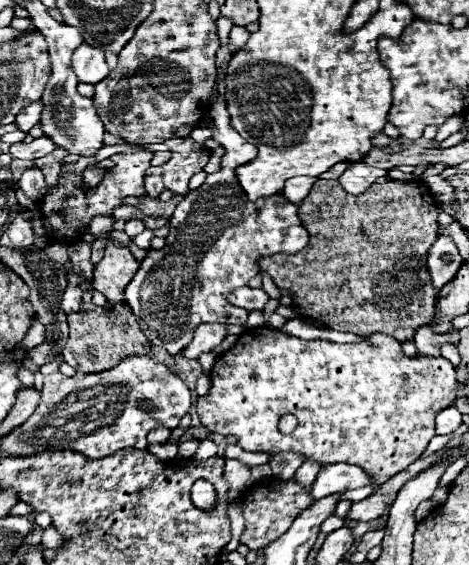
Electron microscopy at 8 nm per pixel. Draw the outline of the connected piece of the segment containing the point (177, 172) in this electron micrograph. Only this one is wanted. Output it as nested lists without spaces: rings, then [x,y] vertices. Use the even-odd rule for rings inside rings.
[[[192,138],[184,140],[178,146],[172,146],[172,158],[150,170],[146,170],[146,192],[152,198],[158,198],[158,194],[168,188],[174,194],[188,193],[188,180],[192,174],[200,172],[206,162],[208,162],[208,154],[202,150],[204,146],[200,146],[198,142],[194,142]]]

